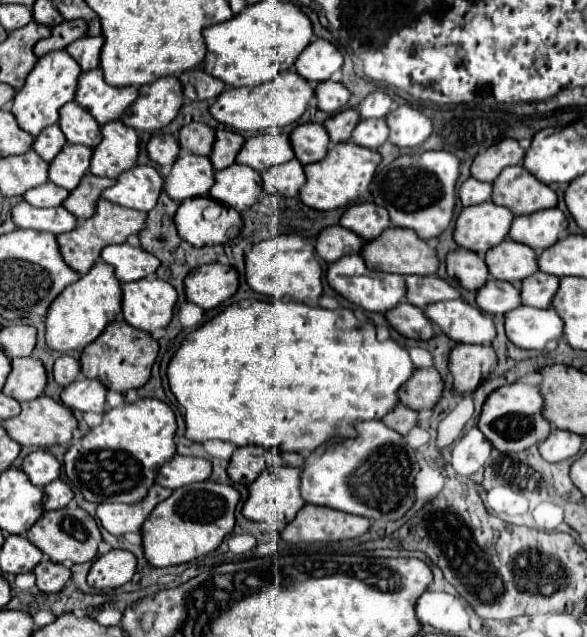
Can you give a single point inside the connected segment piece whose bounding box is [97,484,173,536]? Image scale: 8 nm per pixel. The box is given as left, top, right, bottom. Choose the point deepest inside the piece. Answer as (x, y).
(118, 519)

